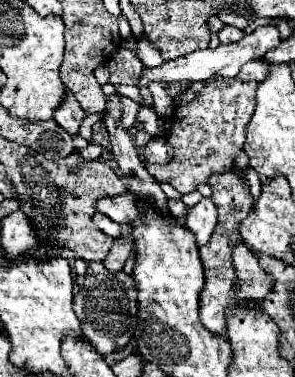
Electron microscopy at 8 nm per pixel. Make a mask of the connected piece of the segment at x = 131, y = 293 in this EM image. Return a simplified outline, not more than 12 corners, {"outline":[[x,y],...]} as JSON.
{"outline":[[87,264],[73,296],[83,336],[99,354],[137,328],[133,276]]}

